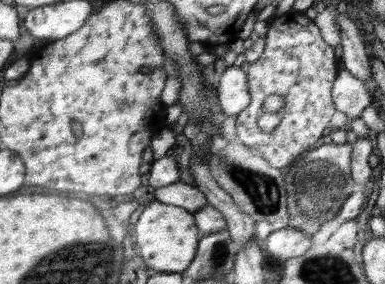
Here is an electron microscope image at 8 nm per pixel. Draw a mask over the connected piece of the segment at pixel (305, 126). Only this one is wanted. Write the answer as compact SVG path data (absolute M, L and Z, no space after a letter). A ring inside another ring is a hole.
M288 17L280 25L275 21L269 25L264 52L256 62L245 65L250 103L234 117L236 142L256 151L270 167L278 169L290 165L298 155L310 149L322 137L334 115L330 93L338 73L336 51L322 41L318 27L310 18L304 21L306 23L298 23ZM270 95L281 95L285 105L279 109L280 124L267 133L260 130L257 121L262 114L262 104Z

